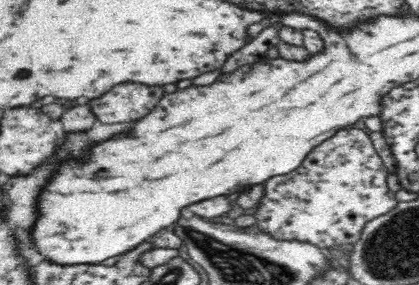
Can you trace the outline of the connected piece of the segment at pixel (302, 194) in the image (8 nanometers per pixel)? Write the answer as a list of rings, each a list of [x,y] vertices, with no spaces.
[[[359,128],[340,129],[330,137],[330,139],[326,139],[326,141],[323,141],[320,145],[312,149],[312,151],[306,155],[305,160],[302,161],[302,165],[294,169],[293,172],[286,173],[286,175],[270,177],[270,179],[267,179],[264,183],[260,183],[263,186],[263,197],[258,202],[256,213],[252,215],[256,220],[254,227],[258,227],[263,233],[266,233],[276,240],[308,242],[318,246],[320,249],[326,248],[328,250],[340,246],[349,249],[361,239],[362,231],[366,229],[366,225],[368,225],[370,221],[385,216],[386,213],[390,213],[390,211],[394,211],[394,209],[398,207],[399,202],[396,200],[395,193],[392,192],[388,188],[388,184],[386,184],[388,175],[389,171],[384,165],[383,159],[378,155],[377,149],[374,147],[373,141],[368,133]]]

